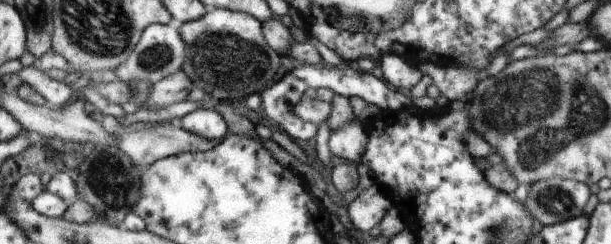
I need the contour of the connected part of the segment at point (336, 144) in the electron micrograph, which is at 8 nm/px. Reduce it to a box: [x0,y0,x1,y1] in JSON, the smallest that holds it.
[327,121,368,164]

